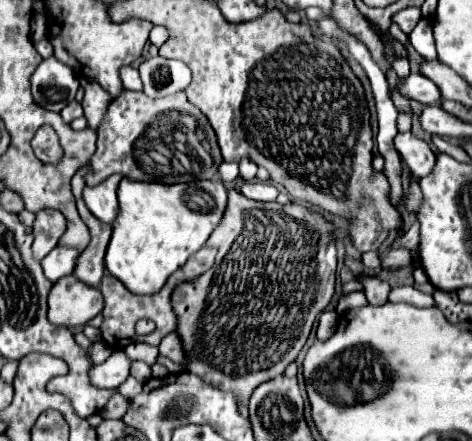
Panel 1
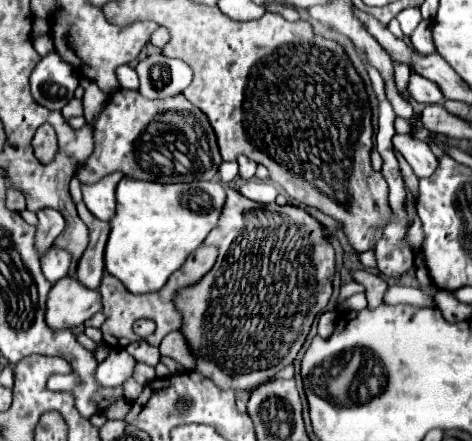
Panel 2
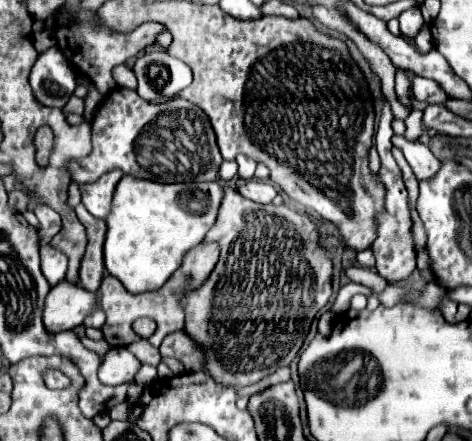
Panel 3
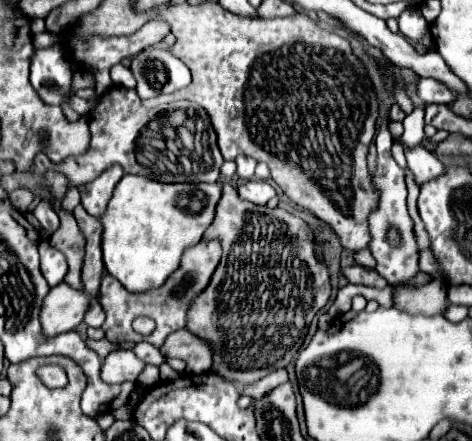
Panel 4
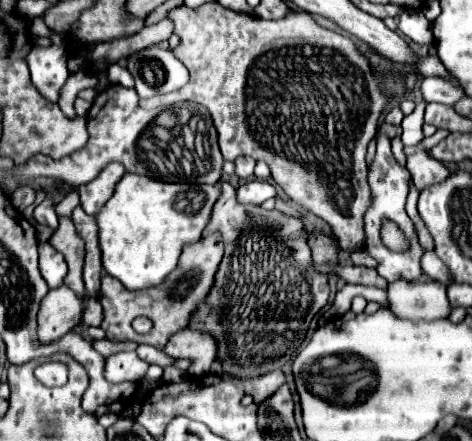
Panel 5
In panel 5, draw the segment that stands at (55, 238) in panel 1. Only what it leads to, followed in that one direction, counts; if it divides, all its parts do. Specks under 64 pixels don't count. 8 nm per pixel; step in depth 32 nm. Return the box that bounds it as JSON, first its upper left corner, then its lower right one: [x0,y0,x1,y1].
[34,198,58,230]

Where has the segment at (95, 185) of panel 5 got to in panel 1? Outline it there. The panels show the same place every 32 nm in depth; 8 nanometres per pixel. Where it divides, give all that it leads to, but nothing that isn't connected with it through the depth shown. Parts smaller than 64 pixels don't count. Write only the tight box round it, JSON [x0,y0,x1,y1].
[84,174,122,224]

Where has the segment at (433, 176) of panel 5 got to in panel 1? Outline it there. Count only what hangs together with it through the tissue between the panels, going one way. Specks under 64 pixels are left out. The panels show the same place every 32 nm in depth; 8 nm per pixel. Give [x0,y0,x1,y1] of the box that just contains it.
[394,132,436,178]

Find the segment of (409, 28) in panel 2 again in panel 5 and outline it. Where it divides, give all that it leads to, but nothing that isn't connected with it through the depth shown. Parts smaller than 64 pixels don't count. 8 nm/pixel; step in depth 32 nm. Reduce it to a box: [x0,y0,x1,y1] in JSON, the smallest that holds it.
[398,10,434,44]

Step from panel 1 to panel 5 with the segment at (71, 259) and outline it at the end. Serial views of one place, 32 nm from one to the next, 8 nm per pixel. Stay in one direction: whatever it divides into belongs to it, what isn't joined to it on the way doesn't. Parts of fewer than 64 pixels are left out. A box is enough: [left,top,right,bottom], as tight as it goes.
[38,242,66,288]

